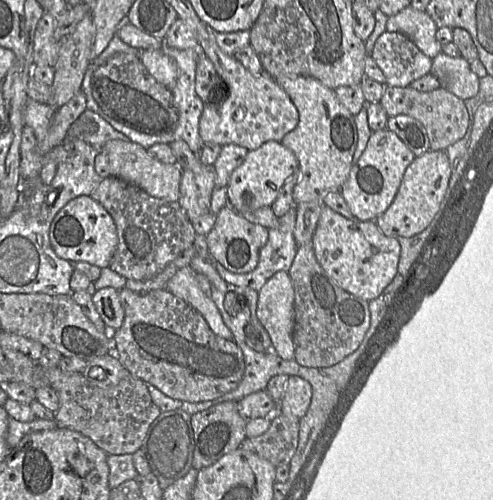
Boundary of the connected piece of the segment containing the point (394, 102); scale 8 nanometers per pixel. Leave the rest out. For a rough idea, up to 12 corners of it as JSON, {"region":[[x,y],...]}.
{"region":[[386,85],[379,102],[389,117],[420,121],[430,150],[462,139],[464,100],[442,87],[421,92]]}

